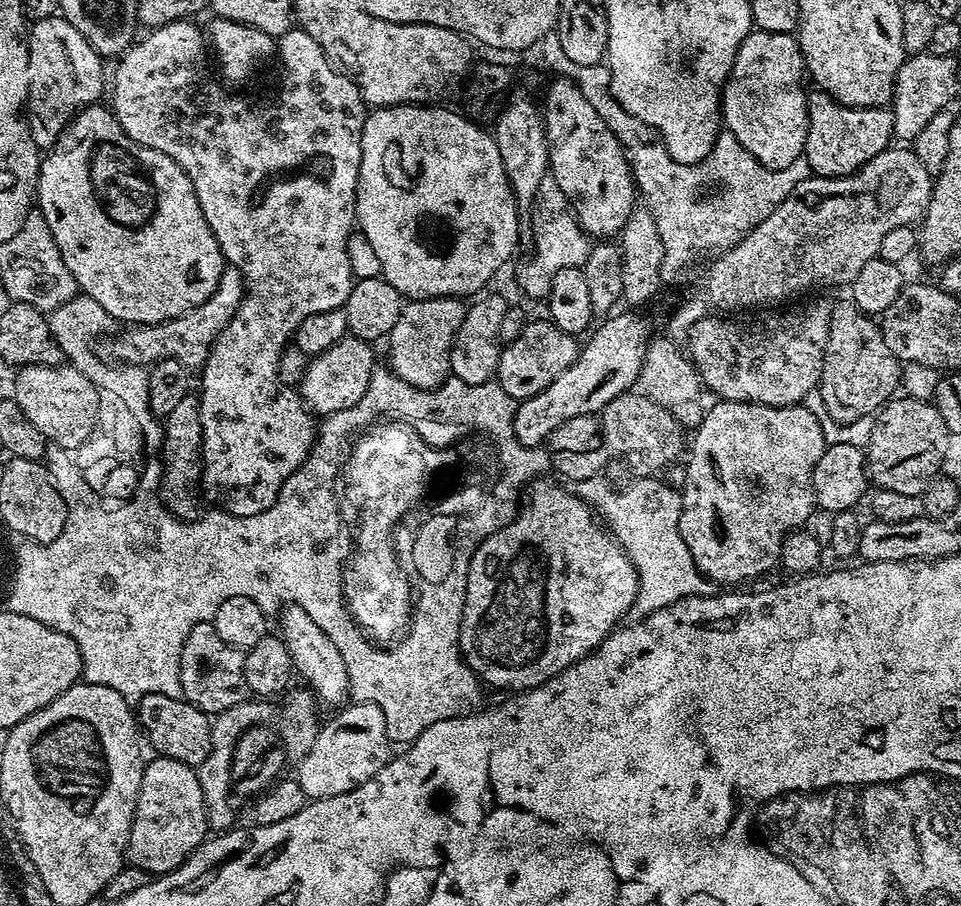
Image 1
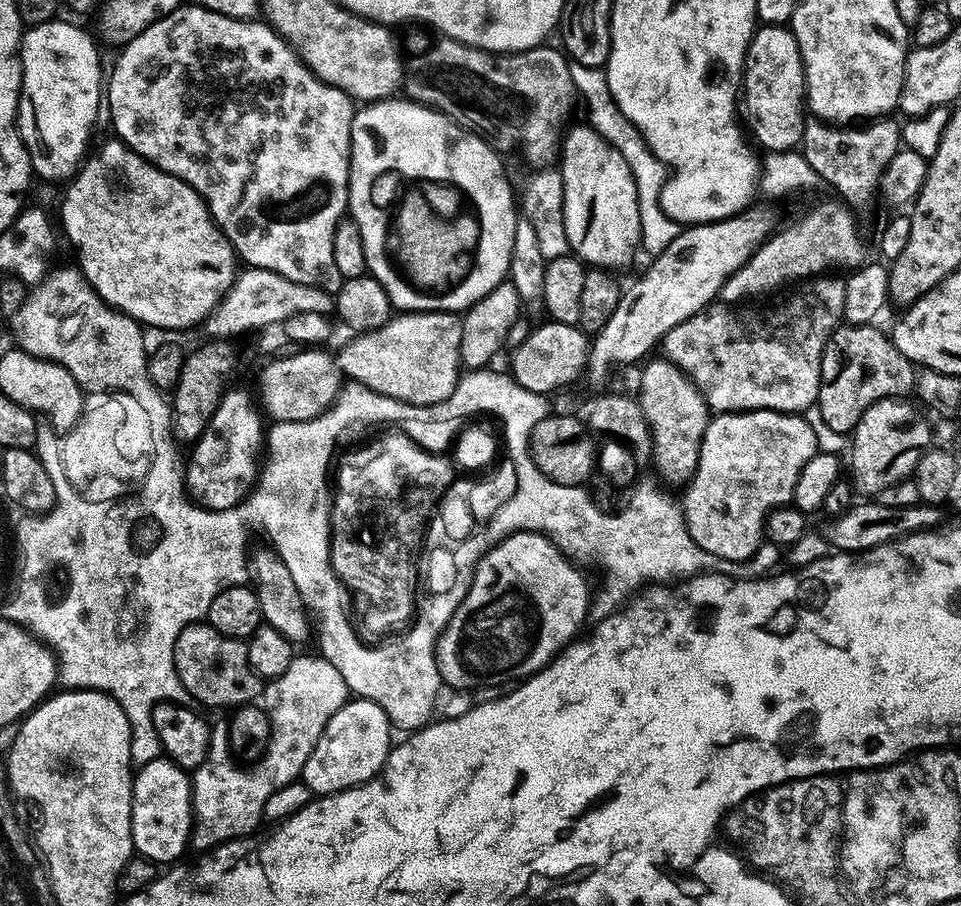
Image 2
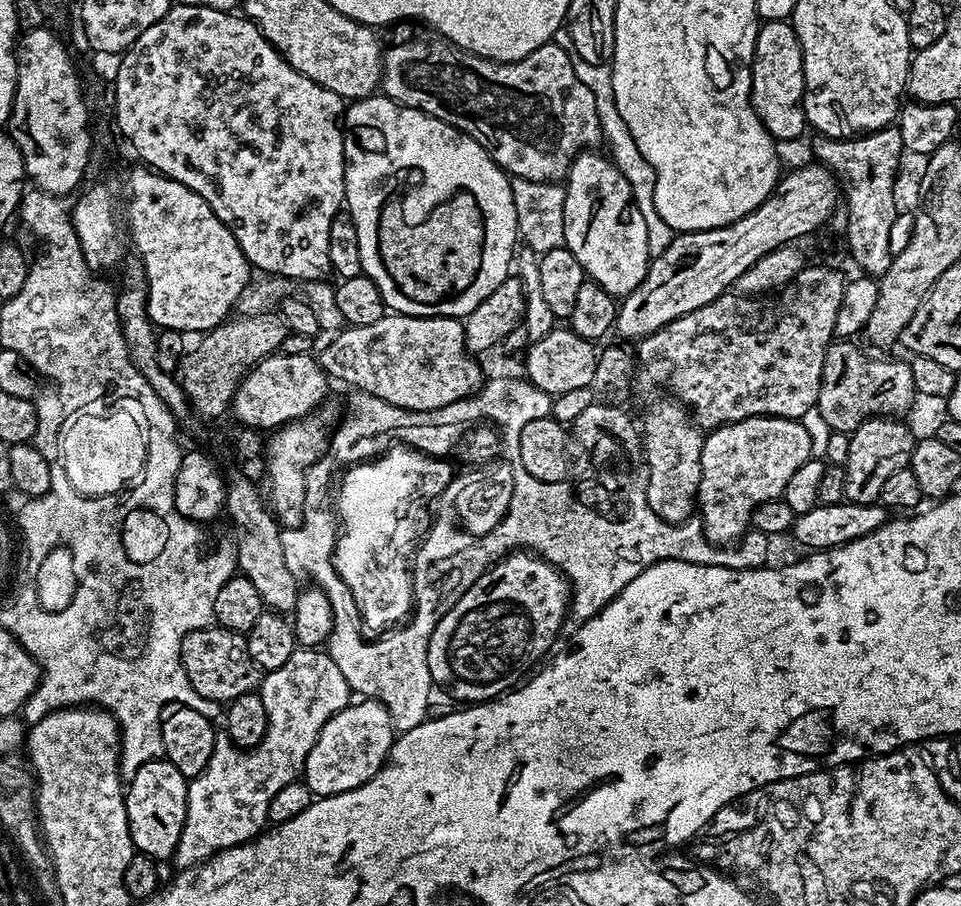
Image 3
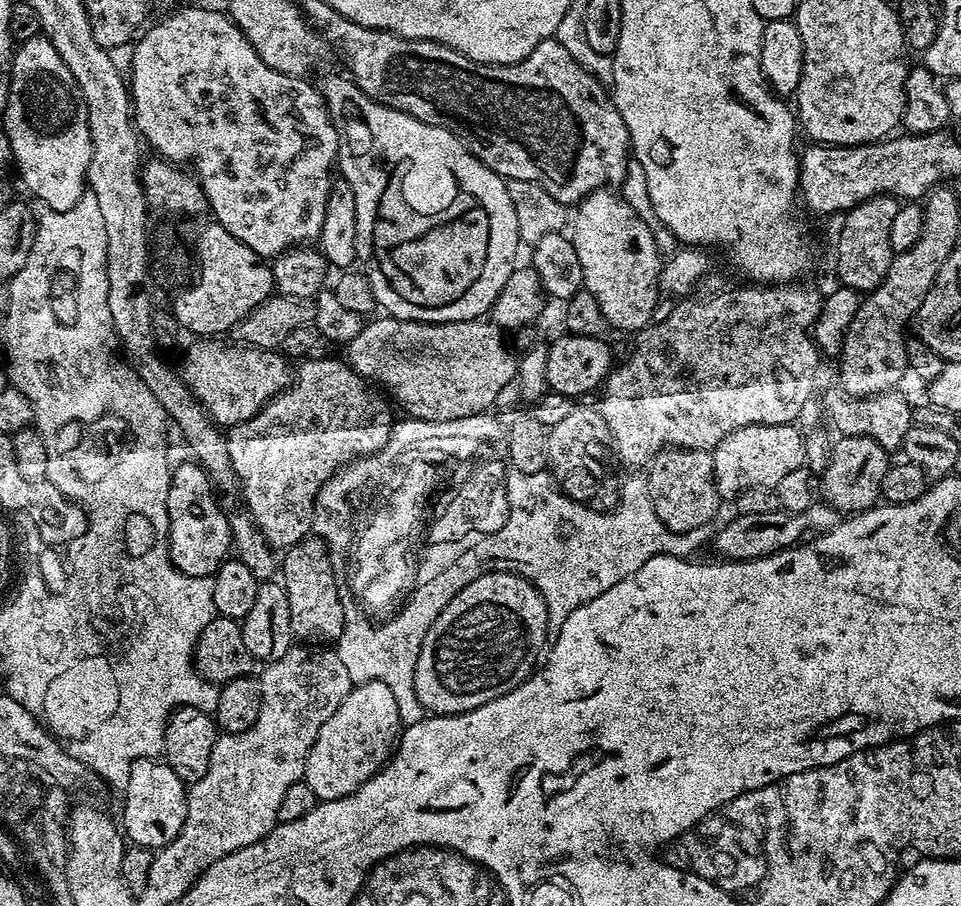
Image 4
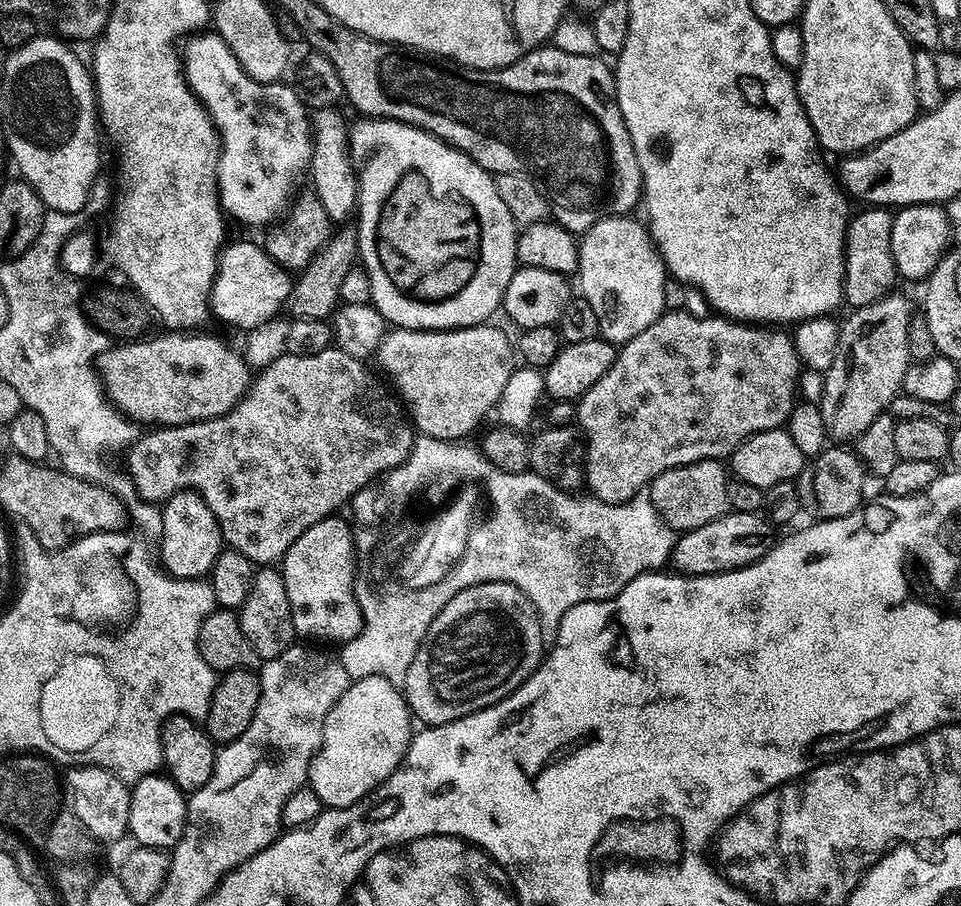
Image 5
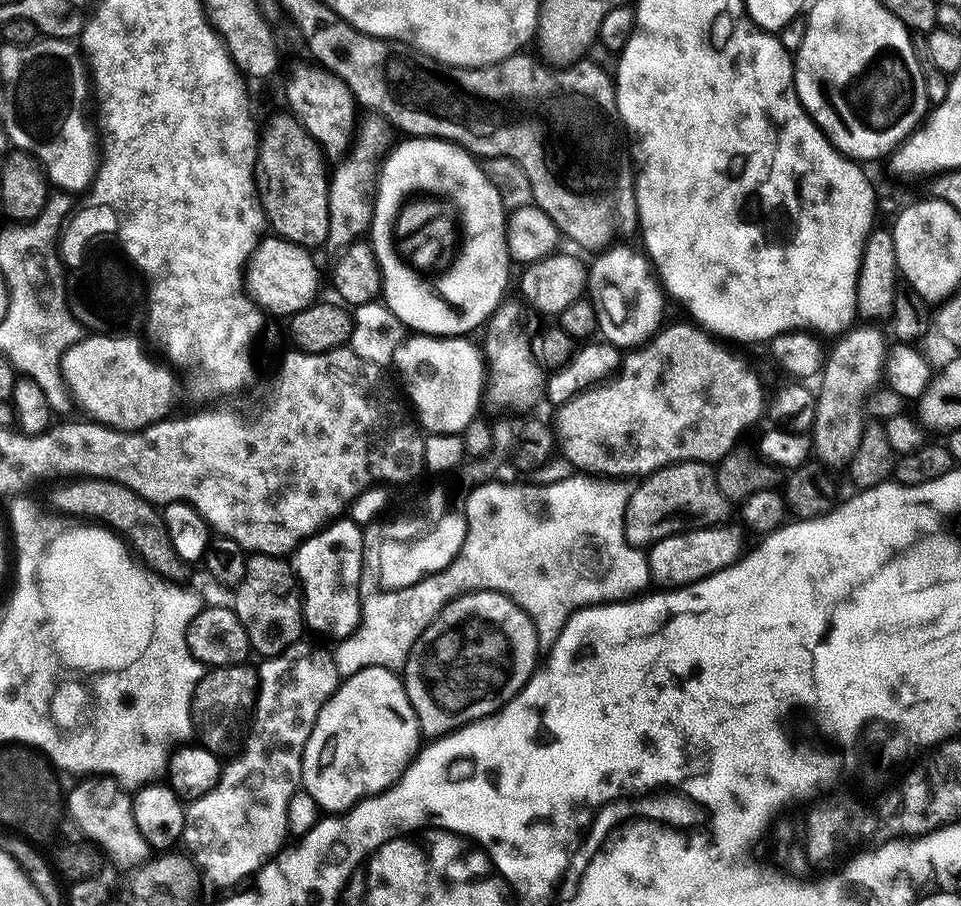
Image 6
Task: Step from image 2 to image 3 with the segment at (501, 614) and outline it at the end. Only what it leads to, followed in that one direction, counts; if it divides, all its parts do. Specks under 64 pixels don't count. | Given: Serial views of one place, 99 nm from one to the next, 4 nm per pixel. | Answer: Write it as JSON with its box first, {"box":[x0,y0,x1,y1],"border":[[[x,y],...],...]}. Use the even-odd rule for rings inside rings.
{"box":[428,550,569,702],"border":[[[527,550],[509,551],[483,572],[478,582],[474,582],[474,586],[470,586],[470,590],[466,590],[466,594],[462,594],[456,605],[441,618],[438,626],[434,626],[434,634],[428,643],[433,685],[437,689],[445,688],[456,700],[464,700],[460,702],[483,702],[503,696],[549,655],[548,647],[560,636],[569,603],[569,581],[554,565]]]}

